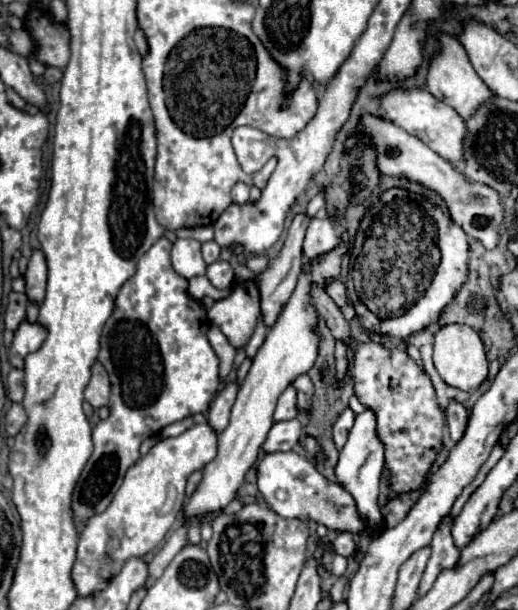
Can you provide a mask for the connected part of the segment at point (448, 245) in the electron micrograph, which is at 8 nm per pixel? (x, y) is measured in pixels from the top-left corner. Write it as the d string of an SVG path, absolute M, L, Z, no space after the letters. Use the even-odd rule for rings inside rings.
M391 188L384 191L378 203L371 205L366 214L379 214L379 211L385 205L391 205L393 203L393 199L395 197L403 197L407 199L408 197L414 200L418 205L422 205L426 211L429 211L429 215L437 221L437 225L439 225L439 239L437 239L437 245L439 245L439 249L441 249L441 265L437 267L437 271L435 271L435 277L433 277L433 281L431 281L431 287L427 289L427 293L425 293L425 297L421 297L405 315L401 315L401 317L395 317L395 319L377 319L361 301L359 301L359 297L357 297L357 293L355 291L355 287L353 285L352 280L348 280L345 283L347 295L349 301L353 303L353 307L355 307L355 311L359 311L357 313L357 319L361 321L361 325L365 327L365 329L369 329L369 333L381 333L381 335L389 335L393 337L393 339L407 339L407 337L411 337L413 333L419 333L419 331L423 331L431 321L435 321L435 319L439 319L441 317L441 313L455 301L455 295L459 293L459 289L465 285L465 281L467 281L467 275L469 275L469 237L467 237L467 233L457 225L457 223L453 223L451 221L451 217L439 207L439 205L433 205L430 201L425 200L417 200L417 194L409 193L405 189L401 188Z

